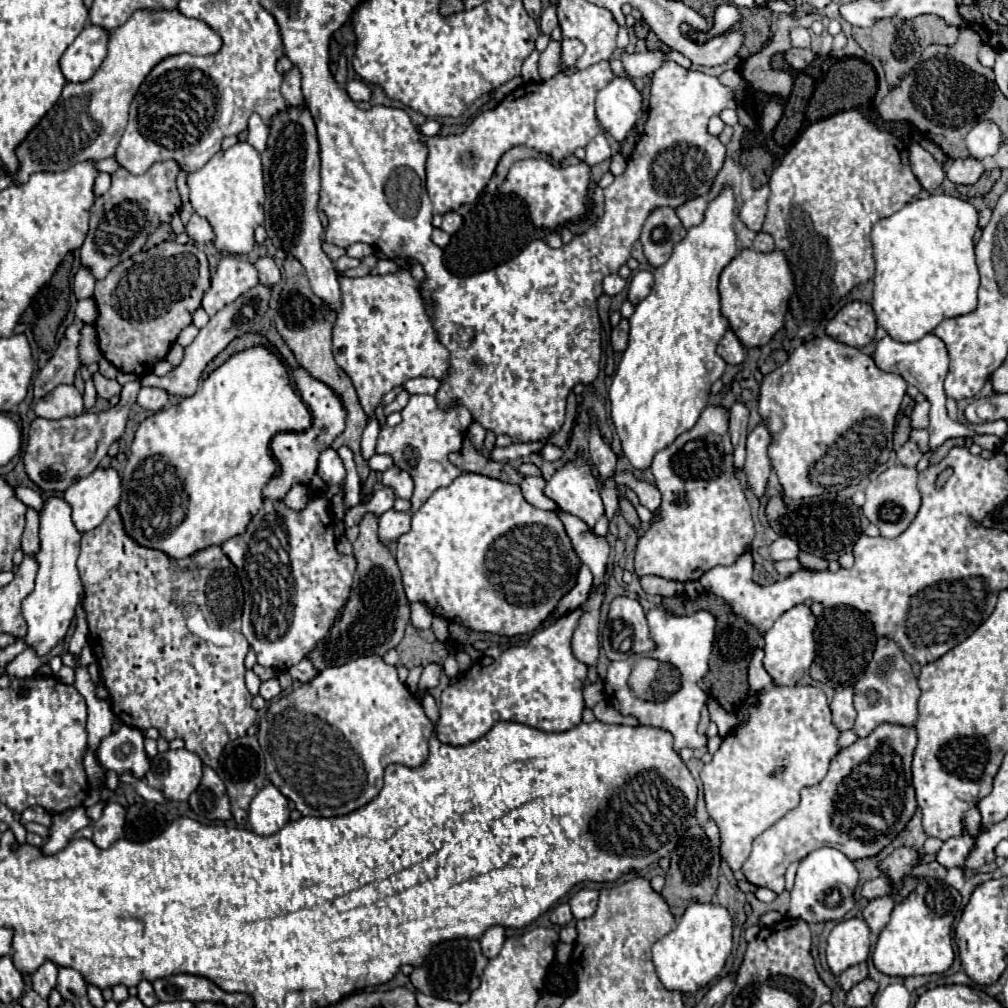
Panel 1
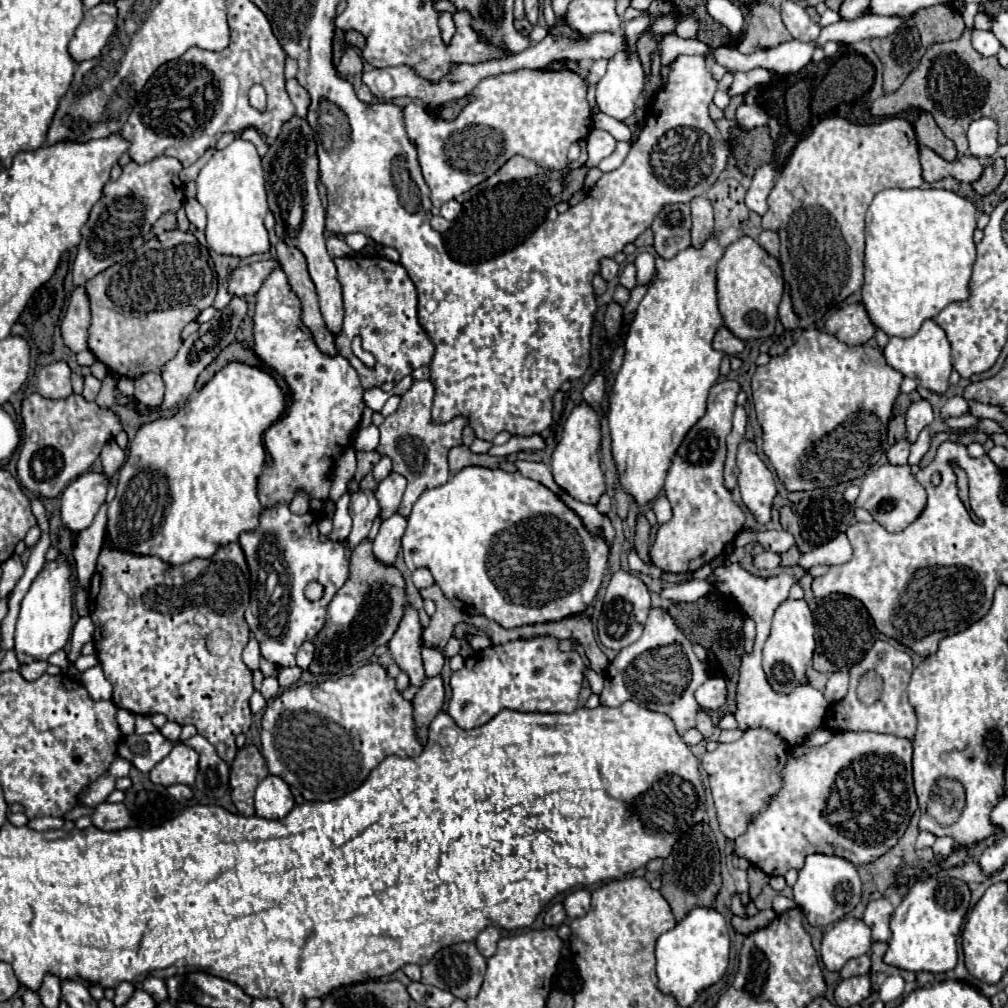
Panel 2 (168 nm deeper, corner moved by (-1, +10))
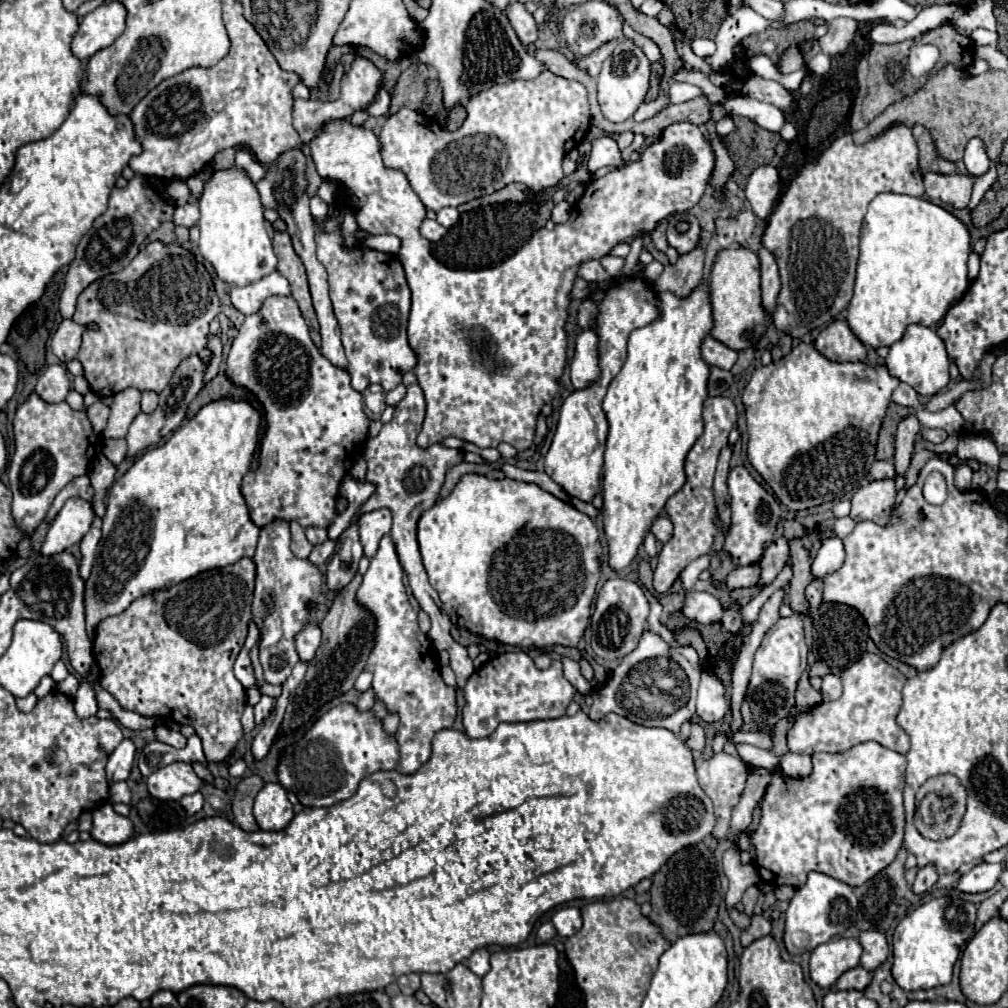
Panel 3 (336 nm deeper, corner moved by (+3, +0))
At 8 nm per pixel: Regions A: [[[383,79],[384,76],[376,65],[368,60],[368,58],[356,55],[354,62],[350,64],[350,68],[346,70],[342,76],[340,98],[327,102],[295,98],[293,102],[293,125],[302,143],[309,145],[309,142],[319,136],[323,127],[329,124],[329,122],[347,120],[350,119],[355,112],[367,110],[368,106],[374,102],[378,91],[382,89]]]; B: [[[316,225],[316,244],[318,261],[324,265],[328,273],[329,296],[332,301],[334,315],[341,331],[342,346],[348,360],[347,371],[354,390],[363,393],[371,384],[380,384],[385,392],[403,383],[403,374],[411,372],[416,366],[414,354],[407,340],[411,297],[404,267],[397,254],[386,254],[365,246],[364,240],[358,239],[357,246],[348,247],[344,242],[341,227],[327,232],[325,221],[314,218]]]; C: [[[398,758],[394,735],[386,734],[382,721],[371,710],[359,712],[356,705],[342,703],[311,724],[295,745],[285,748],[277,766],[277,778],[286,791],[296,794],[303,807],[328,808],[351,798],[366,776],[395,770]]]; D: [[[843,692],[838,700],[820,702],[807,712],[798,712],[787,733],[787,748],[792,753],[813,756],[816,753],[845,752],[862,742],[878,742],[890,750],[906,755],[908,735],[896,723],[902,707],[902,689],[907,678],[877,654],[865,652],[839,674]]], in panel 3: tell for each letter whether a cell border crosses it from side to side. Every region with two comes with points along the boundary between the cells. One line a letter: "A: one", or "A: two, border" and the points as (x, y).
A: one
B: one
C: one
D: one

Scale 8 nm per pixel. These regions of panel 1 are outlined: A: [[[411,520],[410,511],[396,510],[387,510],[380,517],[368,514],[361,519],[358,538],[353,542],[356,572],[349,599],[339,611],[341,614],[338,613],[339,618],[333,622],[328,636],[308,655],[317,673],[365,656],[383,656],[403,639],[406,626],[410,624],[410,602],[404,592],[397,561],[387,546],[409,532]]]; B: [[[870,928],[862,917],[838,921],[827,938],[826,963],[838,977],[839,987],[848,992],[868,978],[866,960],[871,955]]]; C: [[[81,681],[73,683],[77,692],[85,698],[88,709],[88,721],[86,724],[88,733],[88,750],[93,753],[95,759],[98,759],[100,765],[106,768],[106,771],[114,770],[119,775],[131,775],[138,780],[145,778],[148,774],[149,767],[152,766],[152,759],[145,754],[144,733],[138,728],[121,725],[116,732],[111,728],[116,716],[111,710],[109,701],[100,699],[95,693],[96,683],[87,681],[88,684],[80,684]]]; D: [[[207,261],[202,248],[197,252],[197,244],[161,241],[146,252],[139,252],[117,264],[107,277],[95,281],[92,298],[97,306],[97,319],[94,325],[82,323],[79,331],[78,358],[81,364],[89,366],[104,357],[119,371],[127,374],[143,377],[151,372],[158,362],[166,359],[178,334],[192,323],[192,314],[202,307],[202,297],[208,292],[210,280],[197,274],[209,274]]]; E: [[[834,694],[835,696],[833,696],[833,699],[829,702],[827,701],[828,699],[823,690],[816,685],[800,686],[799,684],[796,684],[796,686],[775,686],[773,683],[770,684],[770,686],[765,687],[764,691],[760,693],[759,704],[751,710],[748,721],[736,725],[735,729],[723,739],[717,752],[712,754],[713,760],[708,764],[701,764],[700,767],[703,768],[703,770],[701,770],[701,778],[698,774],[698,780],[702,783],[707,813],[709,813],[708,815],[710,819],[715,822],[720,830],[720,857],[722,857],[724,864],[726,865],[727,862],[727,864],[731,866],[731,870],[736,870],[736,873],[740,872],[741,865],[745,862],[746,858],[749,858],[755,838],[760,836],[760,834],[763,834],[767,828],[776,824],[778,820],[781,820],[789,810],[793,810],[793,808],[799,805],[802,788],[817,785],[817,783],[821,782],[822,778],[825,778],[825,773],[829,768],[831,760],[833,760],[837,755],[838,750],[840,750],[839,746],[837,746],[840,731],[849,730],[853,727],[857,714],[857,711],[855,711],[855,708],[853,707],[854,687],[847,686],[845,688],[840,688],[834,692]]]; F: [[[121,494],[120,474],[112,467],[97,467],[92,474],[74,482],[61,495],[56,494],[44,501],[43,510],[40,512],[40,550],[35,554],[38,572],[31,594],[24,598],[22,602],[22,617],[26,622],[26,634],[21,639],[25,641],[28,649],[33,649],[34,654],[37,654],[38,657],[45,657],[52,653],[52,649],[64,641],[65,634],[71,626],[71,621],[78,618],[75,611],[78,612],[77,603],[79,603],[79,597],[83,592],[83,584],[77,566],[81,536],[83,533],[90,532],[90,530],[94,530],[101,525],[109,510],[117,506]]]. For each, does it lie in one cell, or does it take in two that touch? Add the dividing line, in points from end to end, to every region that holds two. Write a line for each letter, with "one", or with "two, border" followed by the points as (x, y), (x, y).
A: two, border (378, 517), (378, 538), (386, 546)
B: two, border (865, 962), (862, 961), (849, 965), (837, 976)
C: two, border (112, 733), (109, 733), (98, 745), (98, 758)
D: two, border (94, 325), (98, 348), (102, 356)
E: two, border (830, 702), (828, 704), (830, 718), (833, 725), (839, 731)
F: two, border (61, 495), (71, 511), (72, 524), (81, 535)

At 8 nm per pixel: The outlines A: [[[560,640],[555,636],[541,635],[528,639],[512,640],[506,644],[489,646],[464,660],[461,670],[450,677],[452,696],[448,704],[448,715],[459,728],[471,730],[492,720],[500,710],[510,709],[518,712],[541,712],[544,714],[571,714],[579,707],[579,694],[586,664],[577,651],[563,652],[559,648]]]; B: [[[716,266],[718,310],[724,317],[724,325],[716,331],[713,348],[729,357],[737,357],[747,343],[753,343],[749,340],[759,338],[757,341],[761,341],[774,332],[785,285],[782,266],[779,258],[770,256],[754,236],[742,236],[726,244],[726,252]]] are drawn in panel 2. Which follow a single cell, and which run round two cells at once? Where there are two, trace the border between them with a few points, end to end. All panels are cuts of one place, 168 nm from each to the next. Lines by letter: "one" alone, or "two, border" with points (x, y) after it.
A: one
B: two, border (724, 325), (735, 335), (746, 343)

